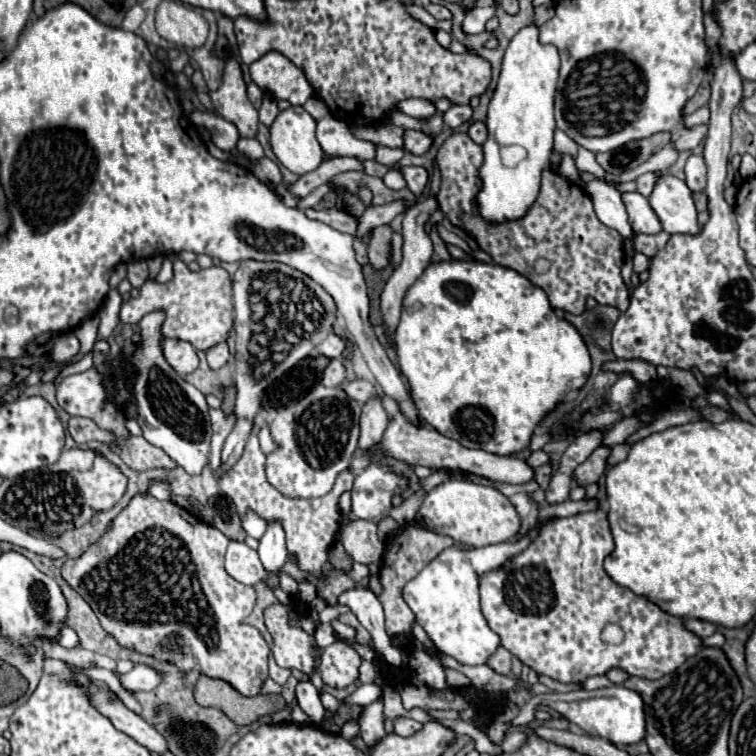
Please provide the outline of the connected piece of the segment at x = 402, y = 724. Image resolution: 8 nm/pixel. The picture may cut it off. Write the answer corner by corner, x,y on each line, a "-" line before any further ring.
395,719
393,721
393,729
401,737
411,737
413,733
417,733
421,729
421,723
411,721
411,719

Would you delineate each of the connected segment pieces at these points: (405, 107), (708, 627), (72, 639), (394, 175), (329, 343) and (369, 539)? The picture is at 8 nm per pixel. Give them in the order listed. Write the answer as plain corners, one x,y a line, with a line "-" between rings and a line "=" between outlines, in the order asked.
407,99
407,101
399,103
399,109
405,115
411,115
415,119
427,119
435,113
435,105
429,101
421,101
421,99
=
687,619
687,621
685,621
685,627
687,627
689,631
693,631
695,635
699,635
701,639
713,635
715,629
717,629
715,623
707,623
707,621
699,621
699,619
=
61,625
61,627
59,627
59,643
61,643
63,647
67,647
67,649
73,649
73,647
79,645
79,639
77,639
77,635
75,635
75,631
73,631
71,627
=
395,168
389,169
389,171
383,177
383,181
387,187
393,190
401,190
406,187
406,181
404,177
=
331,333
319,347
317,347
317,351
321,353
321,355
325,355
325,357
341,357
341,353
345,351
345,337
341,337
341,335
337,335
337,333
=
351,517
347,523
343,523
339,541
355,563
369,565
381,559
383,543
377,537
377,523
379,521
363,521
357,517

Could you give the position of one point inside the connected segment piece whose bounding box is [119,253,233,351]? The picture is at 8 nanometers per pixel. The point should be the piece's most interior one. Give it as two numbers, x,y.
199,308

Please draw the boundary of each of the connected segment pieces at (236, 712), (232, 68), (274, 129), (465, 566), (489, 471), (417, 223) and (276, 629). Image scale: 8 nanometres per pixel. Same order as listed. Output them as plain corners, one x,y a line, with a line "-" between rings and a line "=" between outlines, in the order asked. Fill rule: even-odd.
199,675
195,683
195,699
203,707
221,709
235,725
249,725
257,721
257,717
273,715
287,705
281,695
259,693
255,697
245,697
227,681
209,675
=
229,57
223,67
221,87
209,93
213,99
215,111
227,121
235,123
241,137
255,137
259,115
257,109
247,99
247,85
243,81
241,63
235,57
=
303,107
281,111
269,131
273,153
289,171
305,175
323,161
323,149
315,139
315,119
=
537,529
527,533
517,543
487,545
481,549
461,551
457,545
435,557
415,579
403,587
403,599
411,607
415,621
423,627
429,641
443,653
463,665
487,665
489,657
499,649
499,635
493,633
479,607
479,577
485,571
501,567
511,555
523,551
537,535
=
399,411
397,415
389,422
389,427
383,435
383,443
381,449
385,449
385,453
407,461
411,465
427,465
427,467
451,467
451,469
461,469
461,471
469,471
469,473
477,473
483,477
489,477
493,481
503,481
503,483
529,483
535,477
533,467
525,461
525,459
517,459
517,457
499,457
493,453
487,453
483,449
467,449
463,447
459,441
449,439
445,435
441,435
435,429
429,427
417,427
415,423
411,423
409,419
405,419
=
429,197
421,203
415,203
413,207
407,209
405,219
403,219
403,261
401,265
393,271
393,275
389,277
383,293
381,293
381,313
385,319
387,329
395,329
401,317
401,305
405,299
407,289
419,279
419,275
425,271
425,267
431,263
431,255
433,255
433,243
425,233
425,223
429,221
429,215
437,209
437,199
=
281,603
271,605
267,609
267,629
275,641
275,655
285,669
299,669
309,675
315,667
315,659
311,653
311,645
315,645
313,635
307,635
303,629
291,627
287,623
289,609

